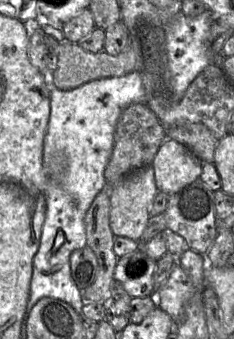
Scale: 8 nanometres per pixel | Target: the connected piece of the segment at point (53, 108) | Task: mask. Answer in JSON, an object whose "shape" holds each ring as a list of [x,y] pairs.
{"shape":[[[139,71],[120,77],[101,78],[89,81],[72,90],[52,88],[50,91],[50,115],[43,142],[42,172],[46,200],[45,220],[42,226],[39,248],[32,262],[29,298],[24,316],[41,298],[55,298],[69,304],[82,315],[84,298],[71,277],[70,255],[86,246],[84,217],[96,195],[106,187],[104,170],[110,160],[117,122],[128,106],[145,103],[145,90]]]}

